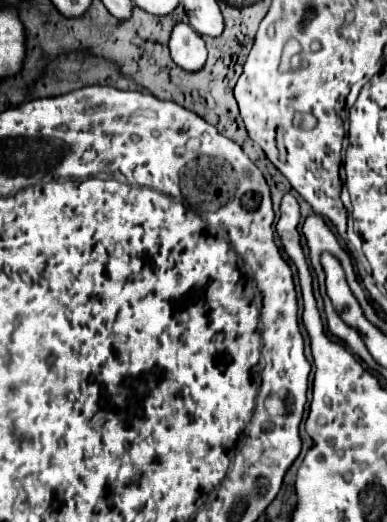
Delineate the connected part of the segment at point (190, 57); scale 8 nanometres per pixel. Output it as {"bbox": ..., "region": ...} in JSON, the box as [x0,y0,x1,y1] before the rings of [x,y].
{"bbox":[170,22,206,72],"region":[[[186,22],[174,24],[172,36],[170,36],[170,54],[172,54],[172,60],[188,72],[200,70],[206,62],[204,40]]]}

